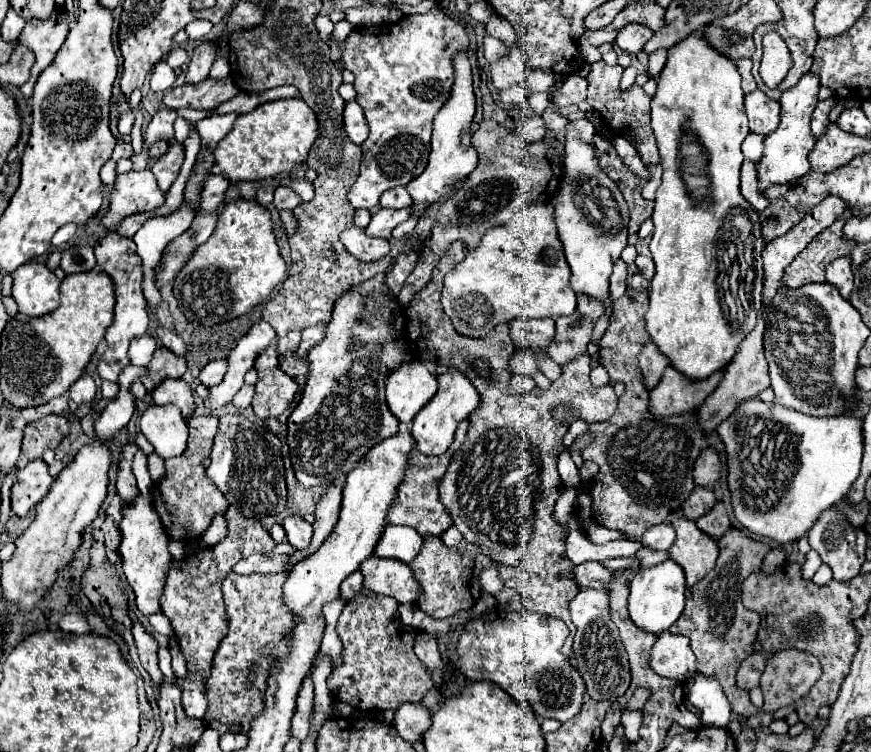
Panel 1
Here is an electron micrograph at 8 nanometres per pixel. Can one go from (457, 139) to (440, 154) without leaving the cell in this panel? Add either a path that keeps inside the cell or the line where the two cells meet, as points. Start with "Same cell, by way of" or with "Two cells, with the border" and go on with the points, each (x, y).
Same cell, by way of (448, 146)

